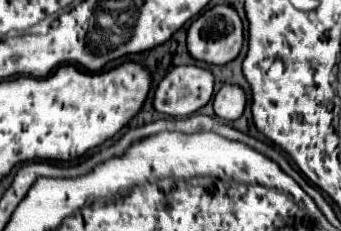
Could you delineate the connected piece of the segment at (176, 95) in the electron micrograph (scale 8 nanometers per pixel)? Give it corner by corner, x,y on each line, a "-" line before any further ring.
189,64
173,68
157,86
153,106
173,118
185,118
203,108
213,96
215,76
211,70

